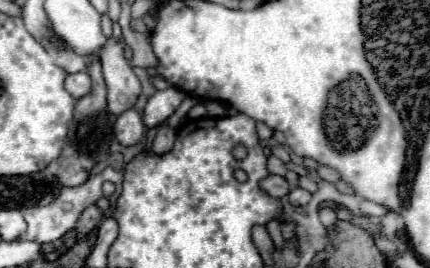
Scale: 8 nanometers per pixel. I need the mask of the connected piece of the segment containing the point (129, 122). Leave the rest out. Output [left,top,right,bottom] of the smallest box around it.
[114,109,144,147]

